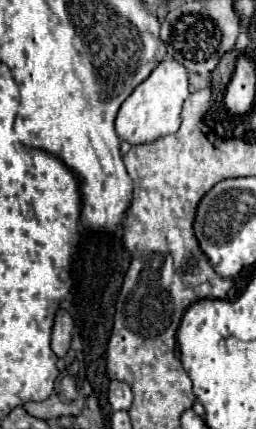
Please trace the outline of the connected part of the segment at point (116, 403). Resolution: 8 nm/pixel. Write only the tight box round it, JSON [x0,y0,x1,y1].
[108,381,132,411]

